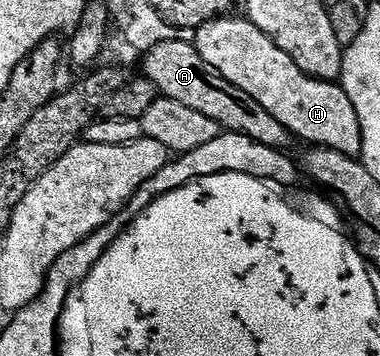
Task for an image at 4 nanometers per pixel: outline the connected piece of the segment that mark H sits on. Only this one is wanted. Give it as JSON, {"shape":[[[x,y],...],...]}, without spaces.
{"shape":[[[219,17],[196,28],[197,36],[192,44],[196,47],[199,57],[203,57],[203,61],[207,61],[211,69],[215,69],[227,81],[231,81],[231,85],[243,89],[247,97],[259,101],[259,105],[263,105],[263,109],[267,109],[267,113],[271,113],[271,117],[275,117],[275,121],[279,121],[279,125],[283,125],[290,136],[298,135],[313,147],[326,147],[344,155],[360,156],[363,133],[359,129],[359,117],[355,113],[355,105],[351,105],[351,97],[347,97],[340,82],[329,82],[309,76],[248,17],[233,18]]]}

